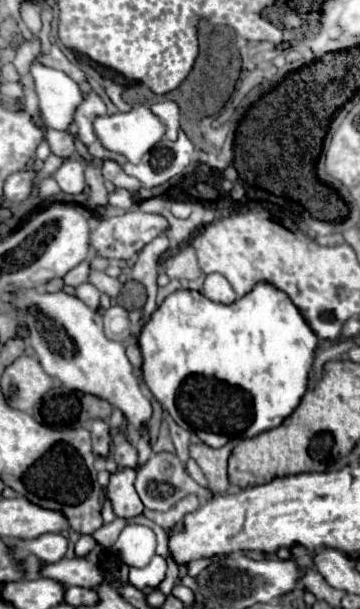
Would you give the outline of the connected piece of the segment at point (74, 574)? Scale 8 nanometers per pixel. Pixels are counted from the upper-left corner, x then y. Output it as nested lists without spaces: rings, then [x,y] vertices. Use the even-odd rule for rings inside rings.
[[[61,558],[59,562],[43,562],[41,576],[51,578],[63,586],[95,588],[103,580],[103,572],[87,558]]]

